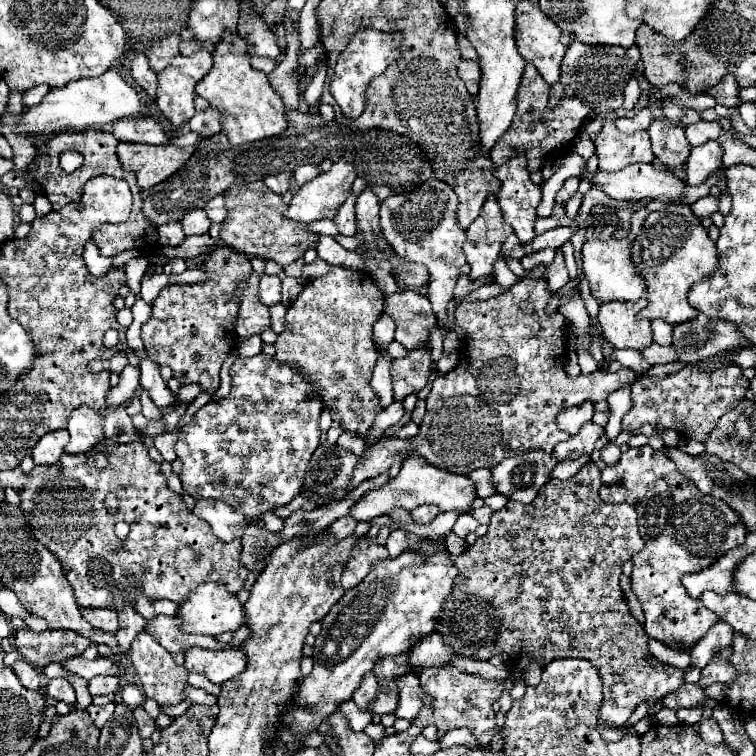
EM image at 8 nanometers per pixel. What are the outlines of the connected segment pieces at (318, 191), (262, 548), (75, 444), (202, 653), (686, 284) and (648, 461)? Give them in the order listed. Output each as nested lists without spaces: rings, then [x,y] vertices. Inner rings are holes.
[[[336,162],[328,172],[306,182],[292,198],[284,216],[310,224],[322,218],[334,220],[352,192],[356,172],[346,162]]]
[[[250,524],[248,530],[244,530],[244,536],[242,536],[242,562],[250,570],[248,582],[244,582],[246,590],[252,588],[252,584],[256,582],[256,572],[266,566],[268,556],[272,554],[272,550],[278,544],[280,544],[280,540],[272,532],[268,532],[262,524]]]
[[[80,406],[72,410],[68,418],[68,432],[70,432],[70,442],[66,444],[68,454],[82,454],[88,452],[94,444],[104,440],[102,432],[104,420],[100,414],[90,410],[88,406]]]
[[[194,648],[184,654],[184,666],[188,672],[198,672],[206,676],[212,684],[220,686],[226,680],[242,674],[248,666],[248,658],[242,650],[204,650]]]
[[[668,204],[666,208],[652,212],[642,224],[634,246],[634,262],[640,274],[646,278],[648,306],[642,316],[664,318],[670,324],[682,324],[698,316],[698,310],[688,304],[688,290],[694,282],[700,282],[716,268],[716,246],[708,238],[708,230],[694,216],[686,204]]]
[[[650,446],[630,448],[620,462],[602,470],[600,498],[606,504],[626,502],[638,512],[644,548],[632,556],[632,592],[642,602],[648,636],[670,648],[690,650],[718,618],[686,592],[680,578],[712,566],[728,550],[742,546],[748,534],[744,522],[724,500],[696,490],[666,458],[664,450],[652,450]]]

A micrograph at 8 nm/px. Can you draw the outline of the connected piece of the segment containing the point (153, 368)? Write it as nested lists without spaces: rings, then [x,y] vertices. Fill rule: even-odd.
[[[140,358],[140,386],[150,394],[150,398],[154,400],[154,404],[158,408],[168,406],[168,402],[172,402],[172,398],[176,398],[166,382],[160,376],[160,366],[152,360],[152,358]]]

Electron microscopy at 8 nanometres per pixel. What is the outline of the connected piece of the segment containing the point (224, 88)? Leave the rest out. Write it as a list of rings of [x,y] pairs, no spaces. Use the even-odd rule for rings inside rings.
[[[226,32],[222,42],[214,50],[214,66],[202,82],[196,84],[196,94],[206,98],[212,106],[224,112],[222,132],[232,144],[258,142],[276,134],[282,134],[288,126],[286,108],[278,92],[272,88],[268,76],[260,70],[254,70],[248,62],[248,48],[244,38],[238,34]]]

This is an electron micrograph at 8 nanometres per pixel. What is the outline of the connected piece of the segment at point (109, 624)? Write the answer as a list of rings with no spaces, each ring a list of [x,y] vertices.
[[[80,608],[82,616],[96,628],[102,628],[104,632],[112,632],[116,634],[120,630],[120,620],[118,620],[118,614],[116,610],[108,610],[108,608],[100,608],[100,610],[86,610],[86,608]]]

